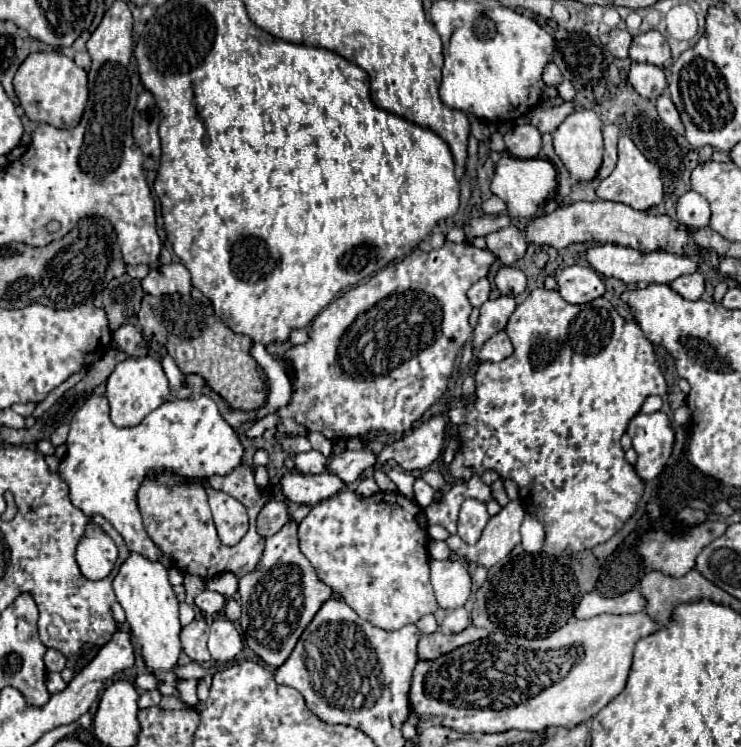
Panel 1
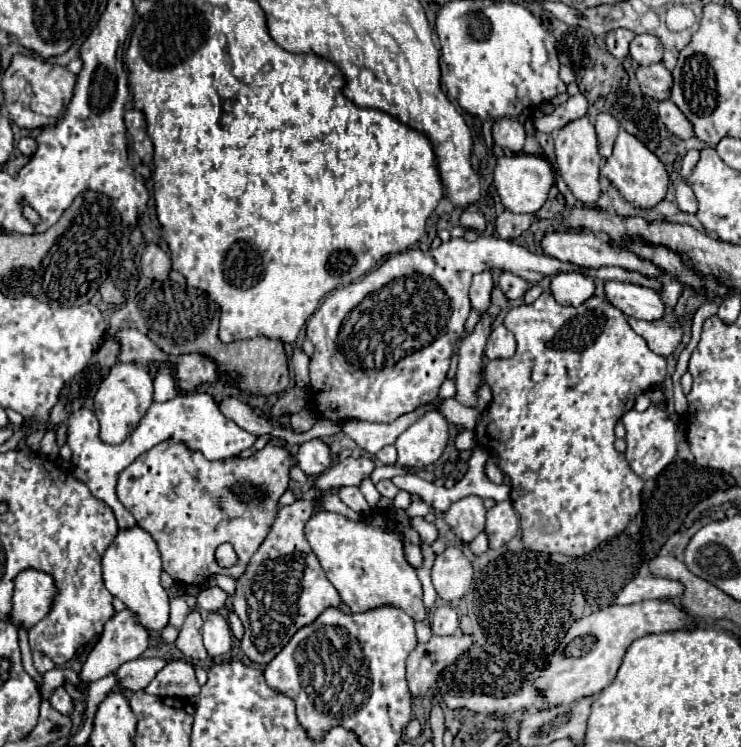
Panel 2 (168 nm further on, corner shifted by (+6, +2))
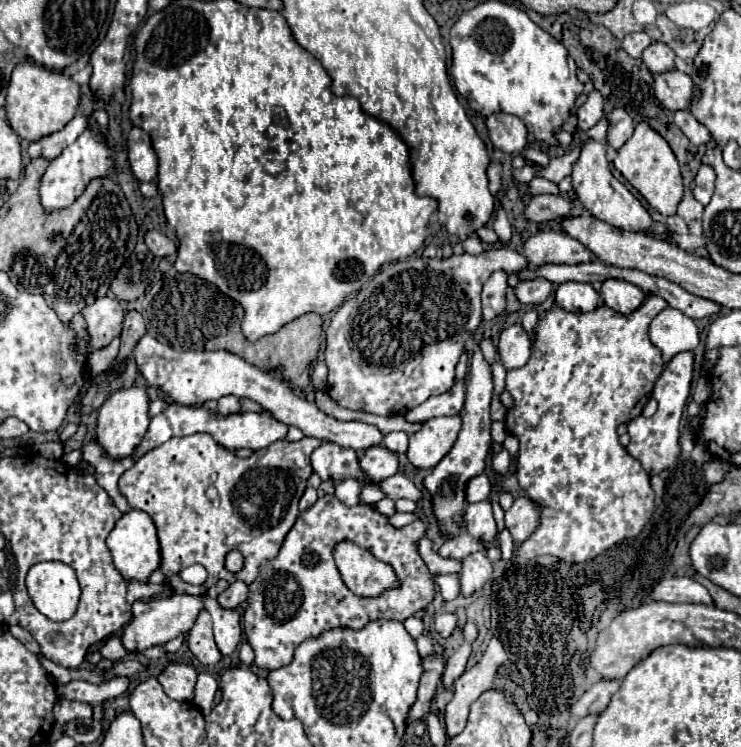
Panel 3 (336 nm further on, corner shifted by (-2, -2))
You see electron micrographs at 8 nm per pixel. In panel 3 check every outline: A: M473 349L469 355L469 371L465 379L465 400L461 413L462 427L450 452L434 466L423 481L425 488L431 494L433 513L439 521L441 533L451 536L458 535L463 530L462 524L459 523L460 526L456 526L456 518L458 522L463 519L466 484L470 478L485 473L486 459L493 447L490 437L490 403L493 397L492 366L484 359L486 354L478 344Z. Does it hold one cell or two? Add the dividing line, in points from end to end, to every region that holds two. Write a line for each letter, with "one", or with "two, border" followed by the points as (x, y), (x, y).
A: one

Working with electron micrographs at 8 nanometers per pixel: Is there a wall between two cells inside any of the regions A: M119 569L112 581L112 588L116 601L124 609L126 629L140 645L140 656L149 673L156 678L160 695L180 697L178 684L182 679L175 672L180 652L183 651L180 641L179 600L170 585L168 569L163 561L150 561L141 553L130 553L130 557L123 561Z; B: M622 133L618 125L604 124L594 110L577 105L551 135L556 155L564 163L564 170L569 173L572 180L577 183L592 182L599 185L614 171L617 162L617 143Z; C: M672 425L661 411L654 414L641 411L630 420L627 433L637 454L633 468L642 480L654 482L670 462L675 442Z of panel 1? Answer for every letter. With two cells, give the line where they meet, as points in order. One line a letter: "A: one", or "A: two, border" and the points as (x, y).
A: one
B: two, border (604, 124), (600, 128), (603, 143), (602, 159), (591, 181)
C: one

